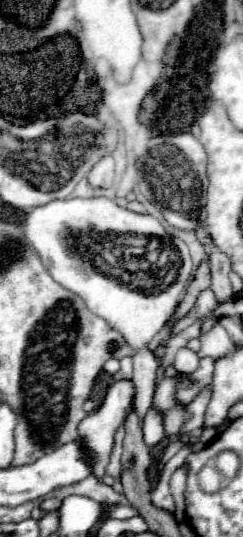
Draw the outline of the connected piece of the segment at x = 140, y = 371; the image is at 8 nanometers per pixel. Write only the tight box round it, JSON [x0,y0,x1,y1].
[21,197,193,423]

